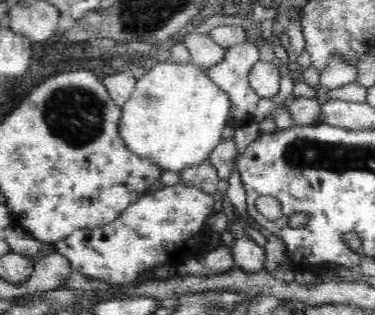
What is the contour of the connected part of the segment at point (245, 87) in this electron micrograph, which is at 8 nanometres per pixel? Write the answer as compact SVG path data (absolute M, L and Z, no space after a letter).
M247 39L245 43L228 47L223 59L219 63L205 69L209 79L219 87L219 90L225 91L231 99L232 109L227 124L231 125L233 129L241 128L253 120L253 113L255 113L259 100L262 99L253 90L248 79L249 71L251 71L253 65L259 61L259 49L257 45L259 45L259 43Z

